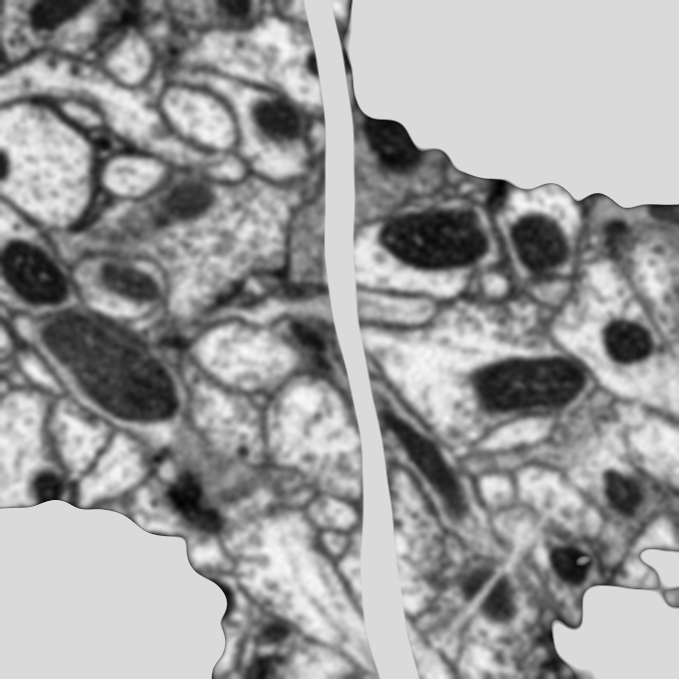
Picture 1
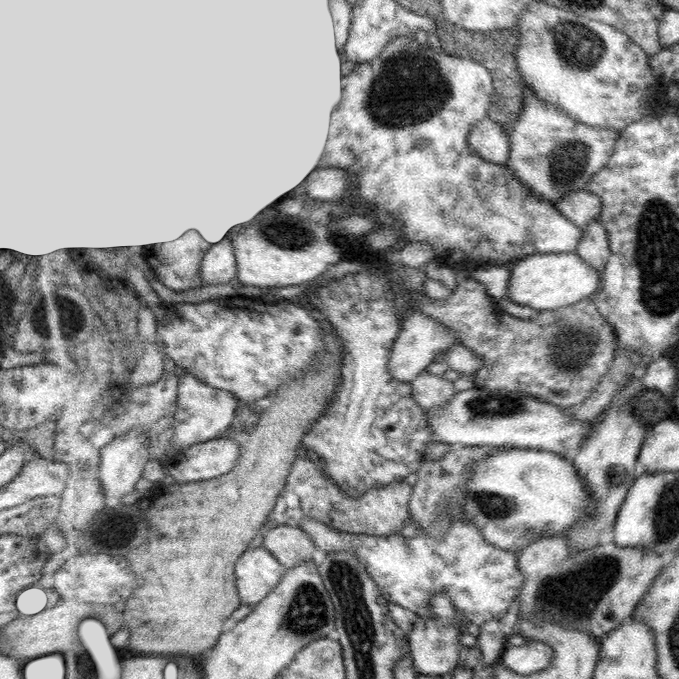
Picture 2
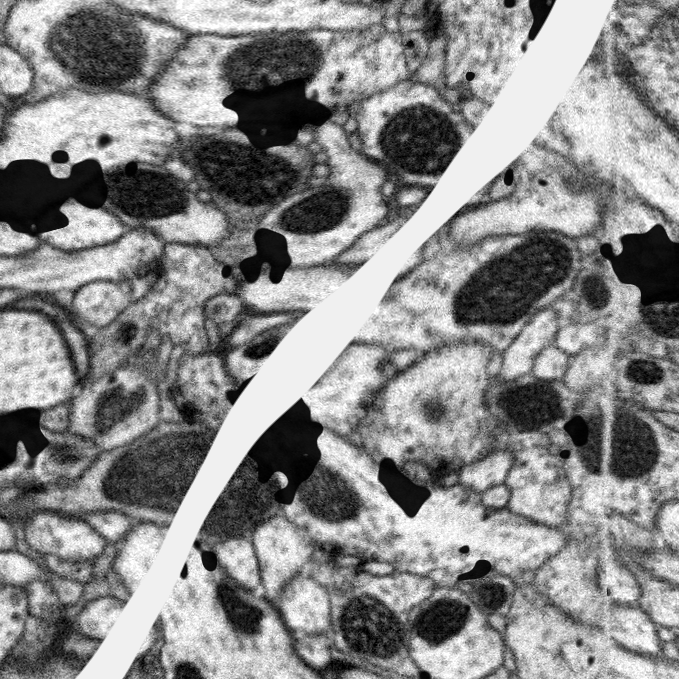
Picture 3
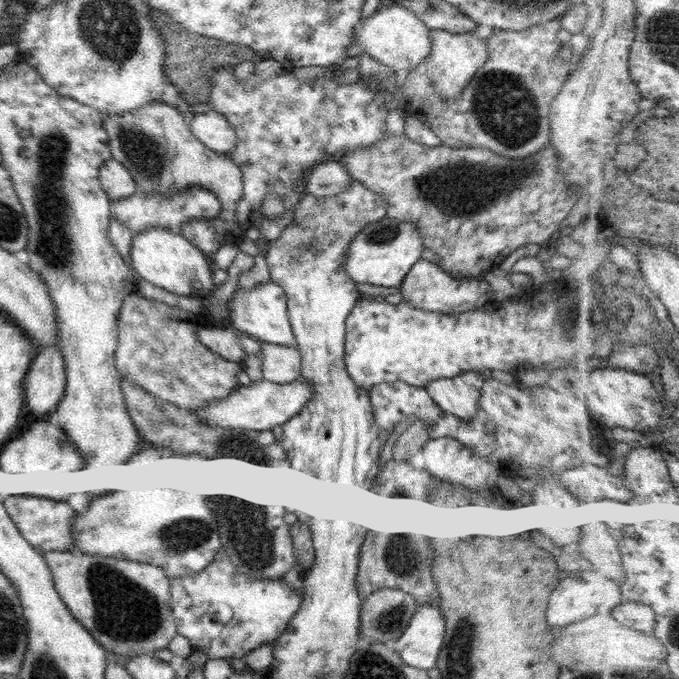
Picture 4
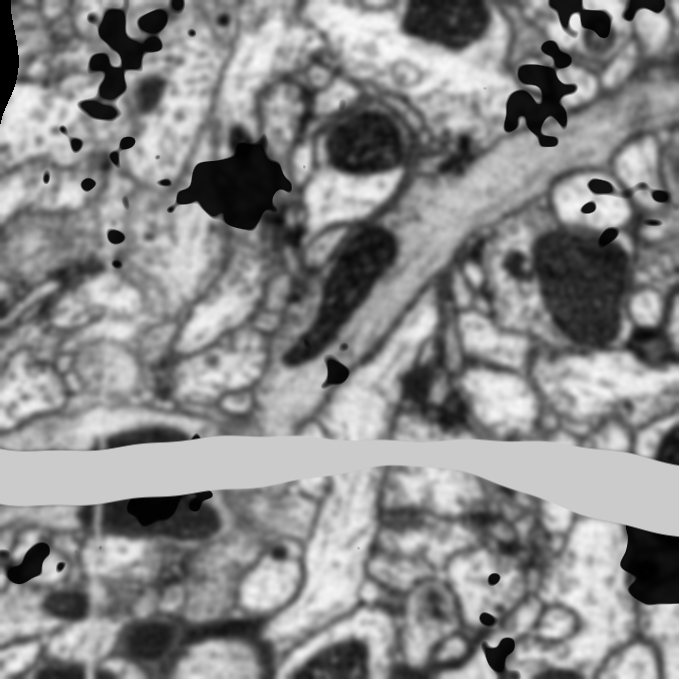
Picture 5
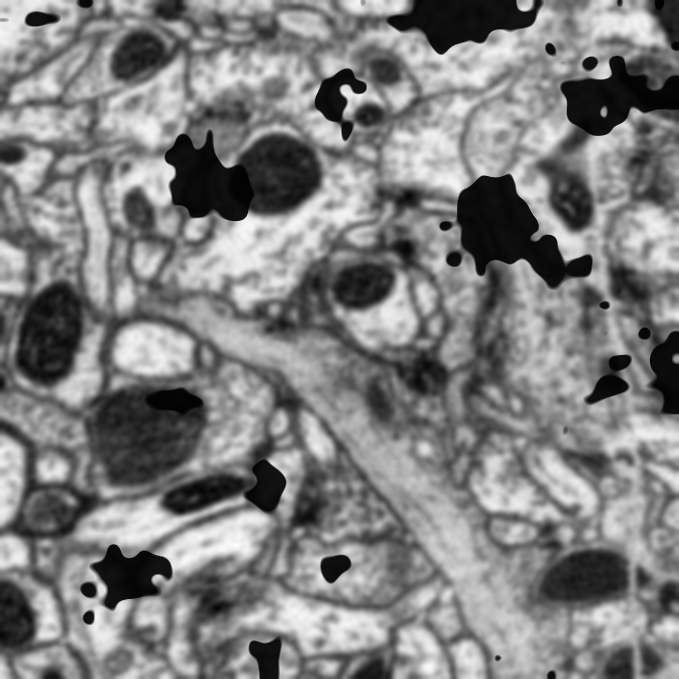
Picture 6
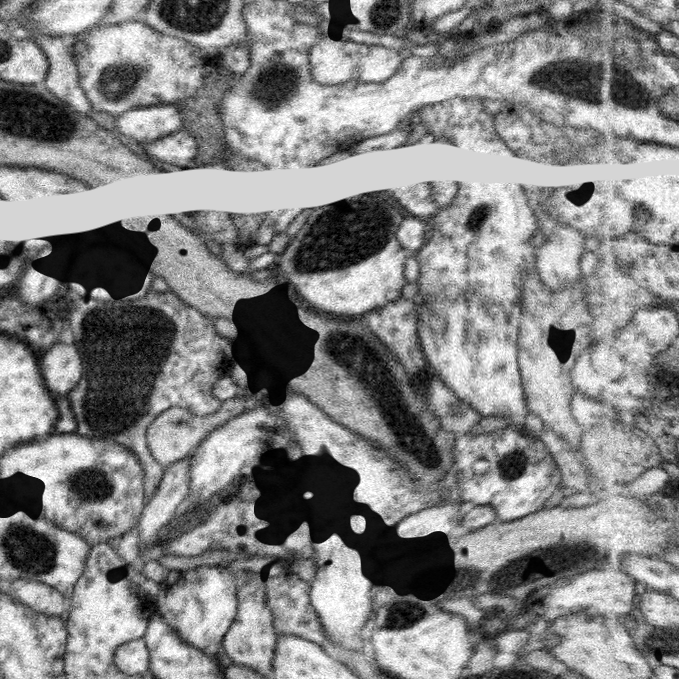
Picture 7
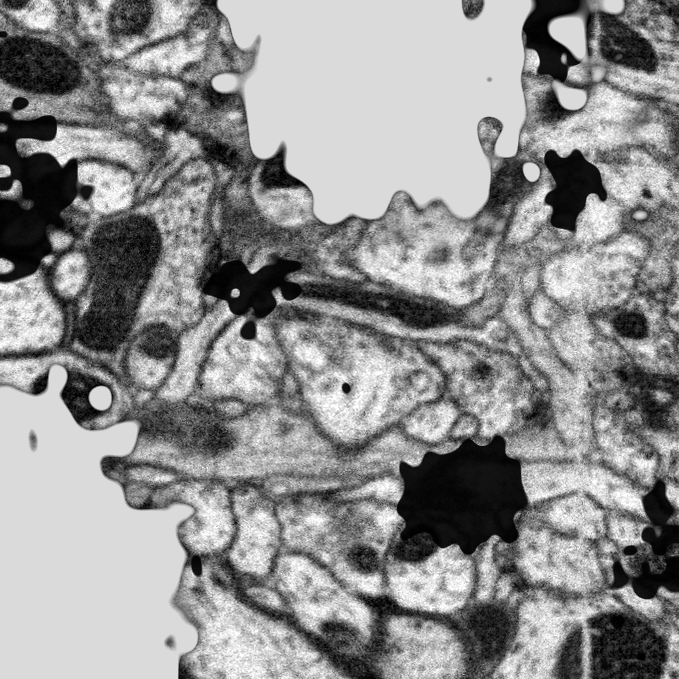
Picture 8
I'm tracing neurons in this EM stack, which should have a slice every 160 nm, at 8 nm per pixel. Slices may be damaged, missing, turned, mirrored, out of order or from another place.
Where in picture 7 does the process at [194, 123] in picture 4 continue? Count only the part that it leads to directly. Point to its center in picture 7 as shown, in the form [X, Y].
[177, 150]

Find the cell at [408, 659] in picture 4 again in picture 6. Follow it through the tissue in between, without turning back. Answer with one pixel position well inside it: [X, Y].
[470, 668]

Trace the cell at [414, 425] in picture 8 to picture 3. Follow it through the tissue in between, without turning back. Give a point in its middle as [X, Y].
[491, 472]

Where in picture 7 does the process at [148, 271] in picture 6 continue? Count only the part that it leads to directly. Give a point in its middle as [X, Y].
[143, 125]

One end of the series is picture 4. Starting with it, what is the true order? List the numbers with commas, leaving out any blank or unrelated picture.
4, 2, 6, 5, 7, 8, 1, 3

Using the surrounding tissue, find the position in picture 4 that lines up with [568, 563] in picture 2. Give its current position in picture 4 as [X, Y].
[128, 574]

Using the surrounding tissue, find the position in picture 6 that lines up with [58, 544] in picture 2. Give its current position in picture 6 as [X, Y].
[646, 579]

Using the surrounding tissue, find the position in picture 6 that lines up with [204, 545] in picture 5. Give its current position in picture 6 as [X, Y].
[535, 624]

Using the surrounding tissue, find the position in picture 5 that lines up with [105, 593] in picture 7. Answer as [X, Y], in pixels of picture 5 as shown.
[595, 558]

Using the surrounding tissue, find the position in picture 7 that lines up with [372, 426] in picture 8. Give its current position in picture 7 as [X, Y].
[386, 513]

